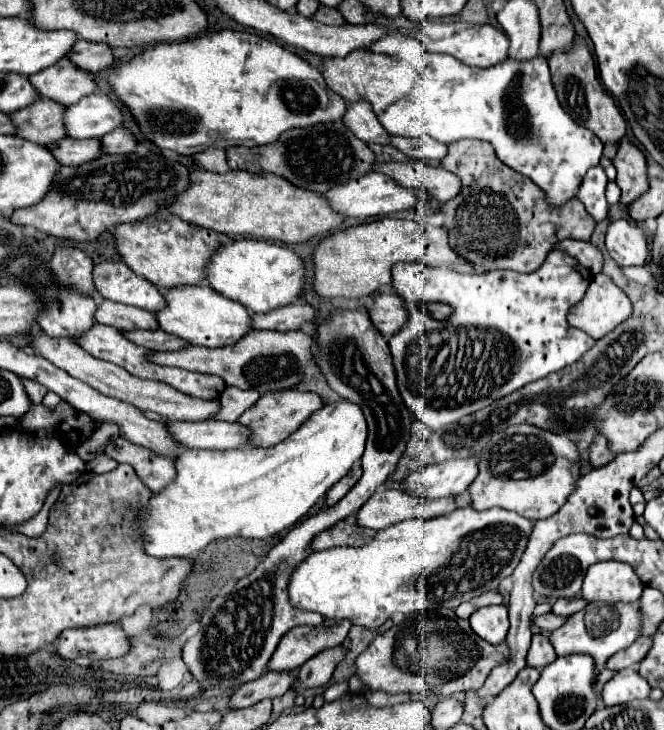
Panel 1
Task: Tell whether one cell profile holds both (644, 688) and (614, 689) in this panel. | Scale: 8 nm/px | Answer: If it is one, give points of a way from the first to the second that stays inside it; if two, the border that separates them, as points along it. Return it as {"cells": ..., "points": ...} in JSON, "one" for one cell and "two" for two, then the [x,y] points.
{"cells":"one","points":[[635,682]]}

